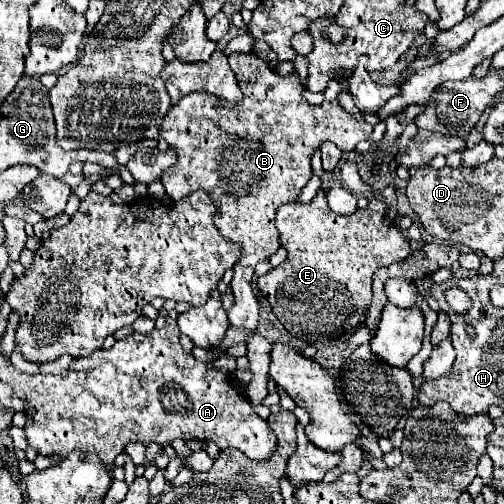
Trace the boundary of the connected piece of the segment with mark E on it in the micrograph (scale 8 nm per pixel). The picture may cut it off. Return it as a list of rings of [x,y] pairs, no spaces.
[[[323,190],[309,204],[291,202],[277,210],[281,246],[289,258],[261,276],[257,286],[289,334],[305,342],[335,340],[365,322],[373,296],[371,276],[381,266],[401,262],[411,254],[409,238],[397,226],[387,224],[385,216],[387,204],[377,198],[351,216],[339,216],[329,210]]]

